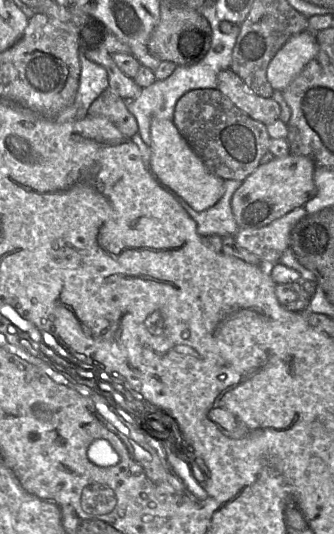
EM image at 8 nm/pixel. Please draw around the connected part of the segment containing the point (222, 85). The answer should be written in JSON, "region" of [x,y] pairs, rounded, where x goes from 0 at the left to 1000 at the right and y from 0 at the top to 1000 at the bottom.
{"region":[[[689,127],[656,135],[650,167],[722,208],[790,234],[835,221],[835,195],[814,184],[766,178]]]}

